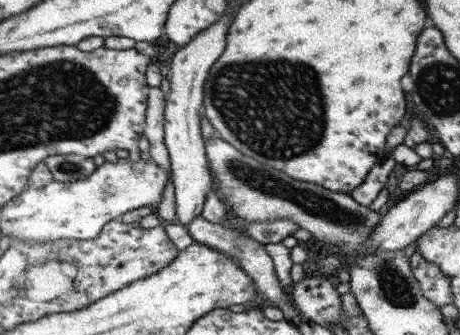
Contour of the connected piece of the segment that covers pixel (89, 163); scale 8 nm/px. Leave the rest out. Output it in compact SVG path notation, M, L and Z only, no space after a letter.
M58 154L45 158L44 163L49 167L55 181L69 182L88 177L97 169L93 158L79 154Z

